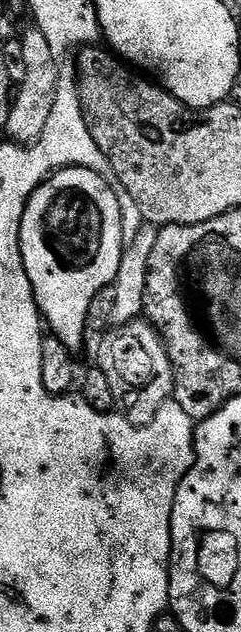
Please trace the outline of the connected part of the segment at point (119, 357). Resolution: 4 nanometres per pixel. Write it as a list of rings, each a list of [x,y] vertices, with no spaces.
[[[137,318],[131,323],[112,326],[100,339],[103,340],[99,343],[97,365],[105,377],[109,377],[116,404],[120,408],[123,406],[122,414],[133,426],[147,426],[155,420],[161,405],[168,403],[175,390],[175,366],[171,364],[162,336],[153,324]]]

